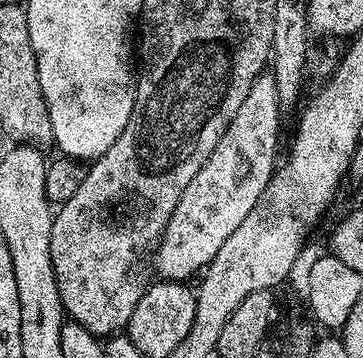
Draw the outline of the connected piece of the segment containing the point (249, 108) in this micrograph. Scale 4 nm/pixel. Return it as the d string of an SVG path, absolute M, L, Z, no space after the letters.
M262 73L250 85L250 93L246 93L246 101L242 101L238 113L230 121L226 133L221 137L220 143L210 153L210 157L198 169L194 181L186 185L178 205L174 205L174 213L170 221L164 226L164 233L159 240L156 251L156 271L161 280L175 279L177 281L191 280L191 275L203 272L208 266L208 262L215 257L218 249L222 248L222 243L230 237L230 233L253 209L258 201L259 194L267 185L269 176L256 171L252 175L252 163L272 163L276 159L276 142L280 139L280 112L282 106L278 97L278 84L272 73Z

